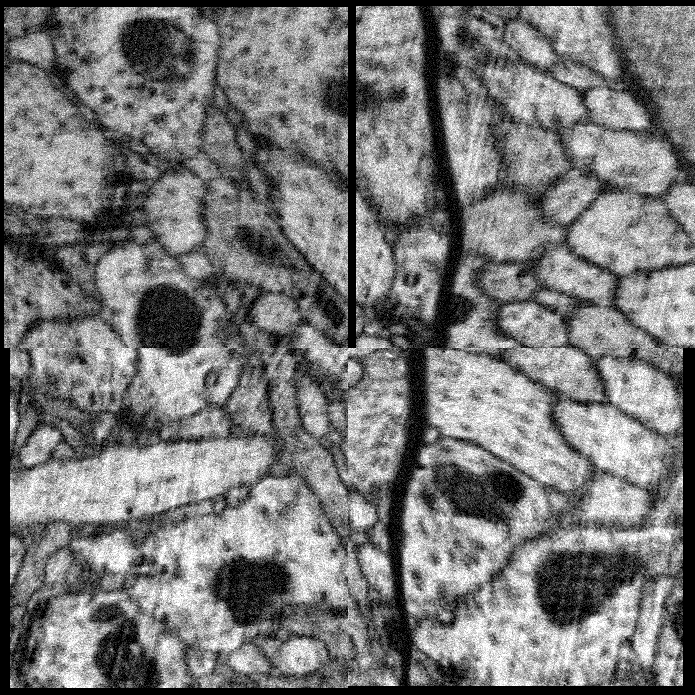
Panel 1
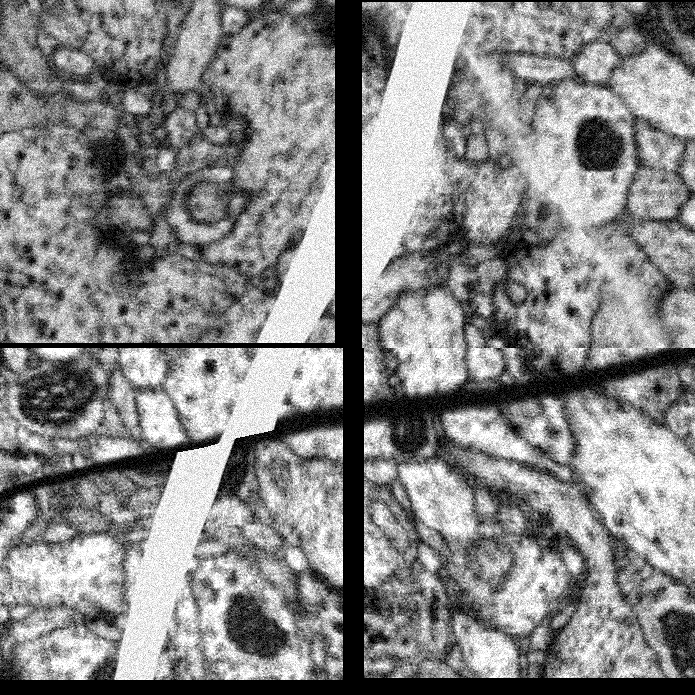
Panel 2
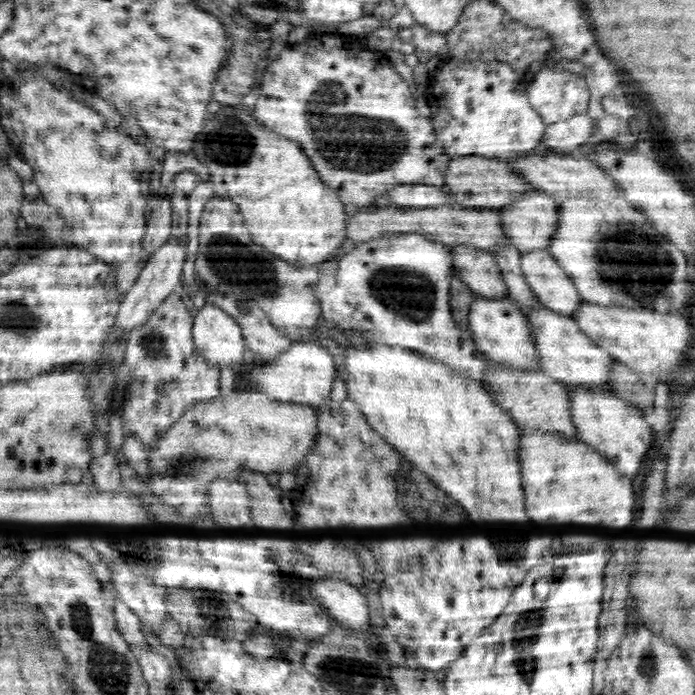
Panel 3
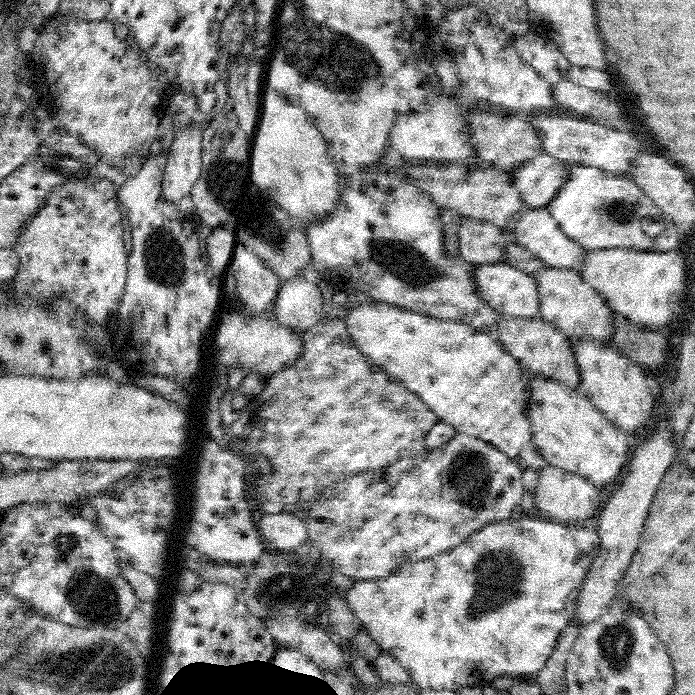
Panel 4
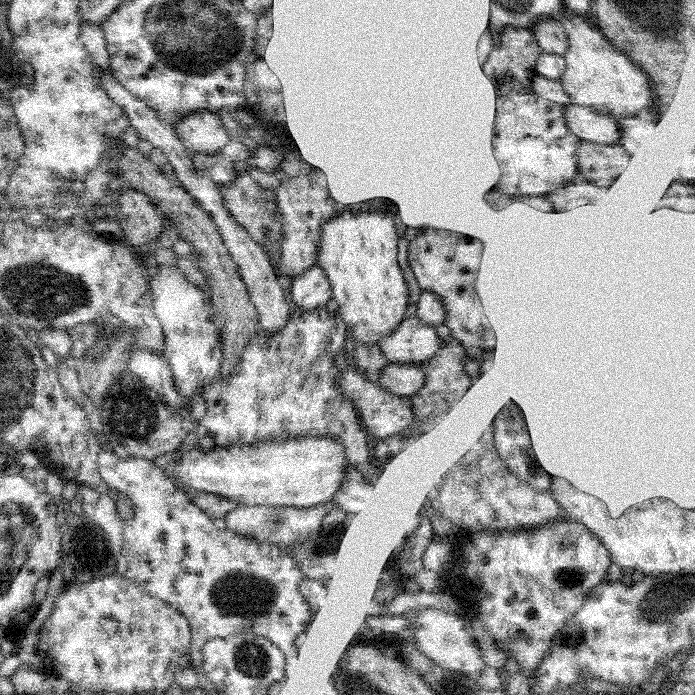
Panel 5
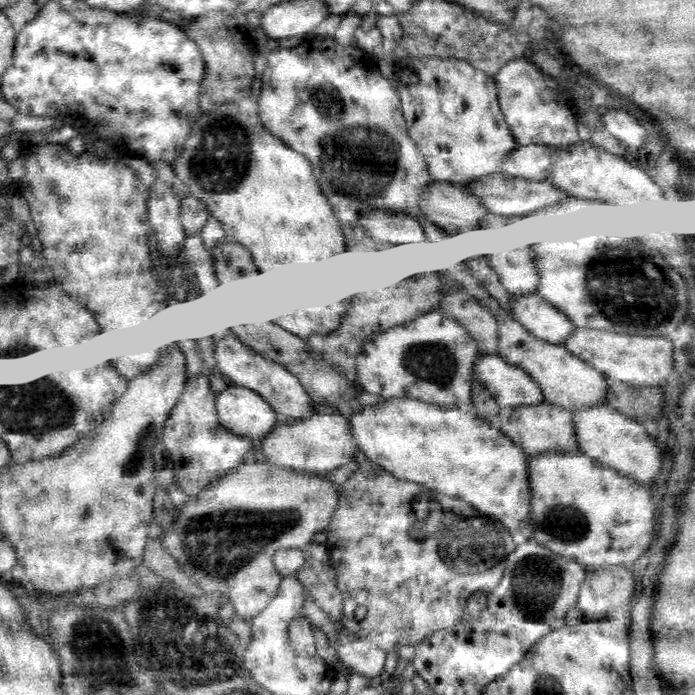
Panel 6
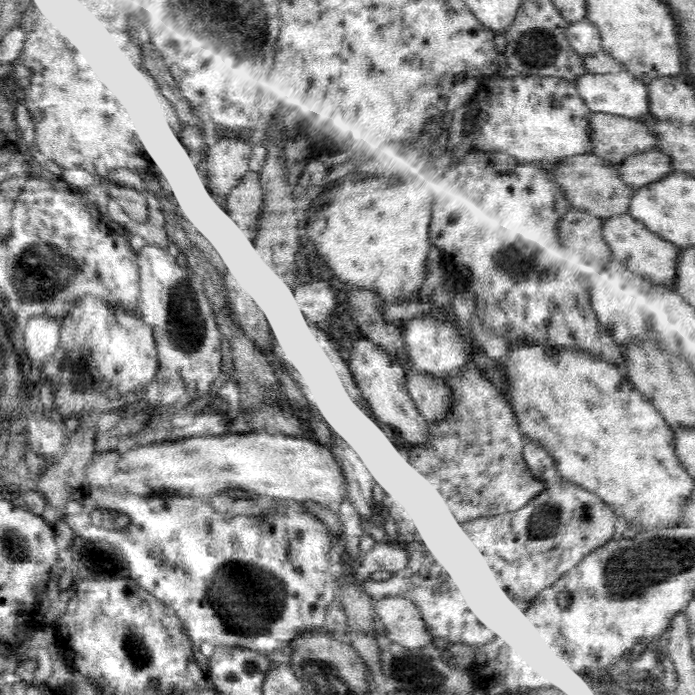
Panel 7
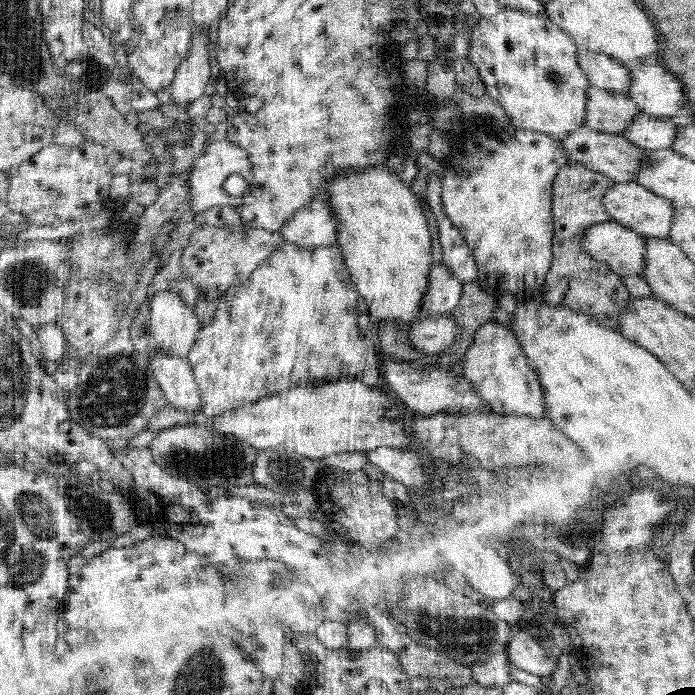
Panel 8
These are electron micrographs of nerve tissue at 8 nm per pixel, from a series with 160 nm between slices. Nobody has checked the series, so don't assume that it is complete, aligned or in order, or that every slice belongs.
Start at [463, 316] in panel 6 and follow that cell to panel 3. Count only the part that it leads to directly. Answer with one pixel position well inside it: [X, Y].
[479, 268]

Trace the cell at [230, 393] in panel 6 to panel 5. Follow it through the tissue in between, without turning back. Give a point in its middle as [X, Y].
[314, 289]

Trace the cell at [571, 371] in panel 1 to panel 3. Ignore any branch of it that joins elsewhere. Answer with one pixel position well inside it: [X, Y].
[539, 402]

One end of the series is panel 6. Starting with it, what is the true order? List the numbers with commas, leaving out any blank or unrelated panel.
6, 3, 4, 1, 7, 5, 8, 2

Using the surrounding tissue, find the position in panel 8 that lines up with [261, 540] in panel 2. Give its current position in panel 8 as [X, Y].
[276, 518]

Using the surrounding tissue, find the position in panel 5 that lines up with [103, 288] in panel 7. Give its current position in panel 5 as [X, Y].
[98, 300]

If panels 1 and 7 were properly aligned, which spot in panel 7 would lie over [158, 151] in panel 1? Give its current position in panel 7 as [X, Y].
[218, 132]

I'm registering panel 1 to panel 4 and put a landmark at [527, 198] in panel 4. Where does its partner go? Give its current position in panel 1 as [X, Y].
[529, 229]

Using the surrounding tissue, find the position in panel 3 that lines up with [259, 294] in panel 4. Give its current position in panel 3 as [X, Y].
[281, 364]

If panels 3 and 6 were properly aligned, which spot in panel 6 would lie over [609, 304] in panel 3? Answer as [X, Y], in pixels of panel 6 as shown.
[620, 330]

